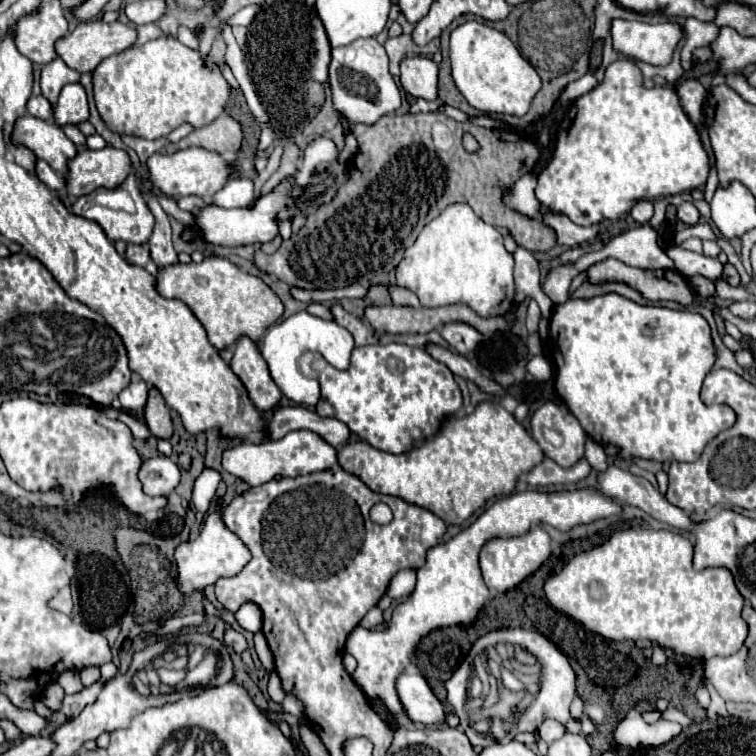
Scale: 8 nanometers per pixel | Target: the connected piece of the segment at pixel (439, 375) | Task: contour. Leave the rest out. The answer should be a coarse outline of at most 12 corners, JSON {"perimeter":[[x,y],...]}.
{"perimeter":[[397,342],[325,366],[315,406],[391,454],[463,408],[451,370]]}

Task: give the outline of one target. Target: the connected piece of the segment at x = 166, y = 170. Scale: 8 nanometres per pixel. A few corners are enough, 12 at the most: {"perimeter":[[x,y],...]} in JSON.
{"perimeter":[[199,146],[153,154],[153,186],[211,202],[231,160]]}

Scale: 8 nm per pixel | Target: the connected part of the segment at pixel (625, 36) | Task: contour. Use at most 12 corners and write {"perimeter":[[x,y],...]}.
{"perimeter":[[611,20],[613,50],[667,66],[683,36],[677,22]]}

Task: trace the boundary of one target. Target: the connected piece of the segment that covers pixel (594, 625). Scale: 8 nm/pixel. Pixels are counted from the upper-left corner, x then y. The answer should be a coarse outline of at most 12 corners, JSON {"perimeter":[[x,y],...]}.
{"perimeter":[[619,530],[545,582],[607,640],[709,660],[745,638],[729,570]]}

